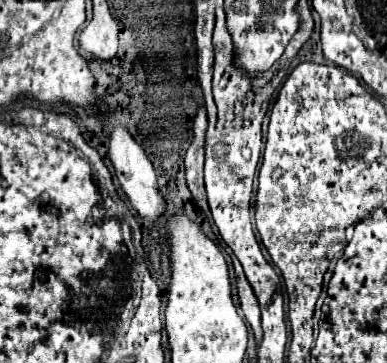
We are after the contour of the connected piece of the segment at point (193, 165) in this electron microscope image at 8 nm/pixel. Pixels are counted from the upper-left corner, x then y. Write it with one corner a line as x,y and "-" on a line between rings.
197,110
195,138
185,154
185,170
187,170
187,186
195,198
195,202
205,202
205,186
203,186
203,160
205,160
205,132
207,132
207,114
205,110

